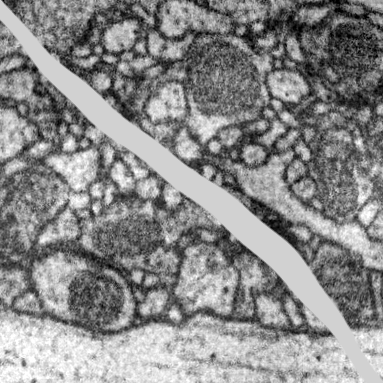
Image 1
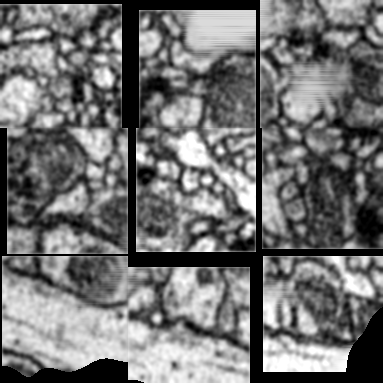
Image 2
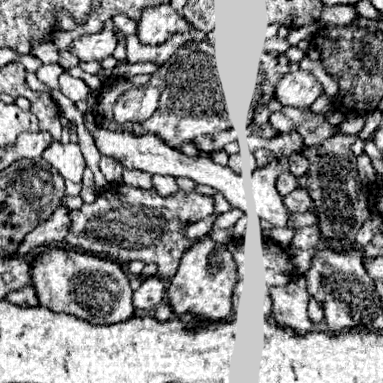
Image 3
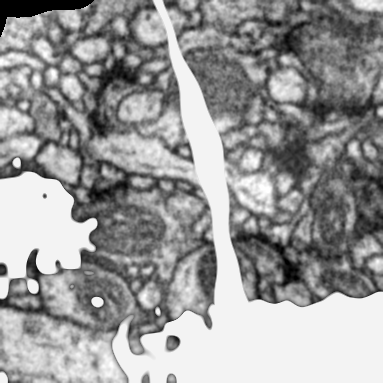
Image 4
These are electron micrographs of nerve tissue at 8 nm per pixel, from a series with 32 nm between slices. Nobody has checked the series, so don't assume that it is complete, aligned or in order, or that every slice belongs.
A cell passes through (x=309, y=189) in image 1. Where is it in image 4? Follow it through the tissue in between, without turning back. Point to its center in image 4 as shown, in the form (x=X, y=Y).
(x=291, y=203)

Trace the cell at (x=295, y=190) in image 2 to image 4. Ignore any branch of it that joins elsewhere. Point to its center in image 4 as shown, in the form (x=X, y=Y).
(x=284, y=181)

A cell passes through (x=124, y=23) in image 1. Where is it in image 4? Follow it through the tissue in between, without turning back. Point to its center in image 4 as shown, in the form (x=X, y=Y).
(x=95, y=49)

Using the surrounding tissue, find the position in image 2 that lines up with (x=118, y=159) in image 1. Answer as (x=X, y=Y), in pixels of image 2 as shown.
(x=142, y=137)

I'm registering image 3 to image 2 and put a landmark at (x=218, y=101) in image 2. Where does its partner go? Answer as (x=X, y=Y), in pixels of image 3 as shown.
(x=174, y=90)

